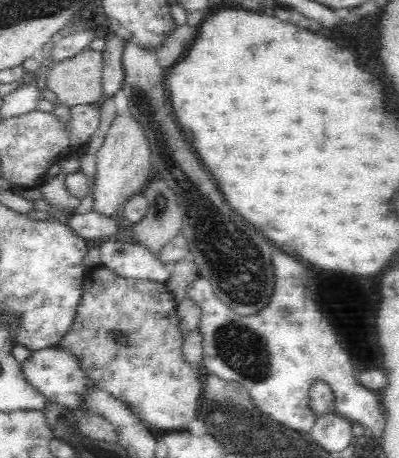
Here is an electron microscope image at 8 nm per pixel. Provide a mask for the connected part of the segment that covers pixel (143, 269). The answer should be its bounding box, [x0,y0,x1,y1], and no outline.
[100,240,171,283]

